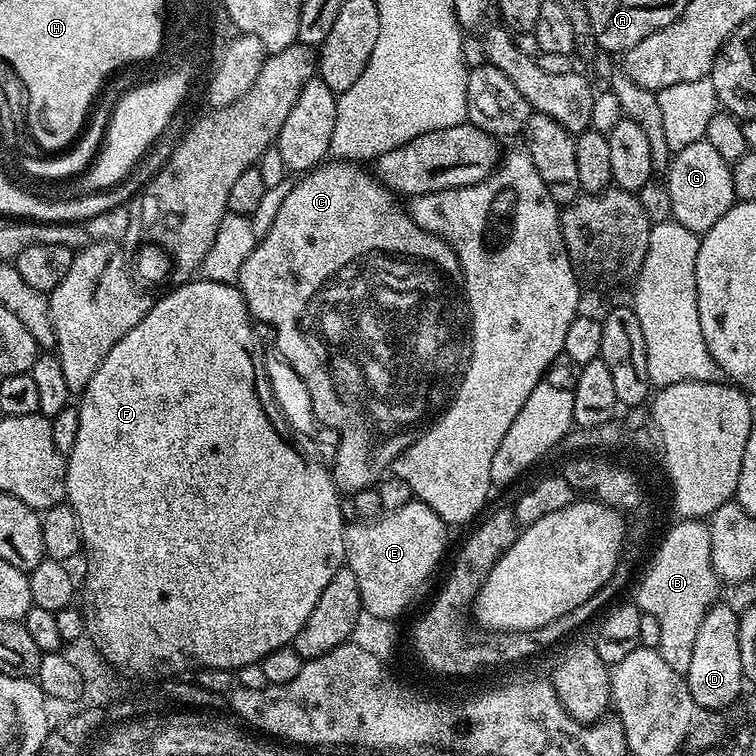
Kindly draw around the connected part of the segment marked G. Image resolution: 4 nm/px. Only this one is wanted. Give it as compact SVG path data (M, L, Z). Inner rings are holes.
M707 138L691 142L671 157L666 173L666 189L670 194L671 219L697 234L708 232L710 226L714 226L714 222L718 222L718 218L722 218L722 214L737 203L732 164L714 150Z

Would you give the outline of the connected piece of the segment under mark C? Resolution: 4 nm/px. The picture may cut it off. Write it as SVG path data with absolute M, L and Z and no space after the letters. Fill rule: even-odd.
M329 159L327 162L315 167L311 172L301 175L300 181L295 181L292 184L290 194L286 194L286 202L282 202L281 209L278 210L277 217L274 218L274 226L270 226L270 234L266 234L266 238L256 241L256 248L250 254L250 258L246 258L246 266L242 266L240 271L240 279L238 281L238 287L242 298L246 302L248 307L248 315L252 317L253 321L259 322L260 320L264 324L269 324L273 329L278 326L286 326L292 328L295 326L297 317L300 315L300 311L304 309L304 304L307 301L308 296L311 296L313 290L318 286L322 286L326 282L326 278L329 271L335 271L339 268L340 264L344 264L348 257L355 256L359 252L364 252L369 248L393 248L403 250L415 250L416 255L426 256L428 259L436 260L437 263L441 263L443 267L447 267L447 270L453 272L453 275L461 275L460 260L456 257L456 252L453 250L452 245L447 240L441 238L439 235L431 236L431 231L420 228L415 222L412 221L411 215L407 211L404 212L396 205L397 197L393 195L391 191L371 171L368 172L367 167L361 166L359 163L353 162L350 159Z

